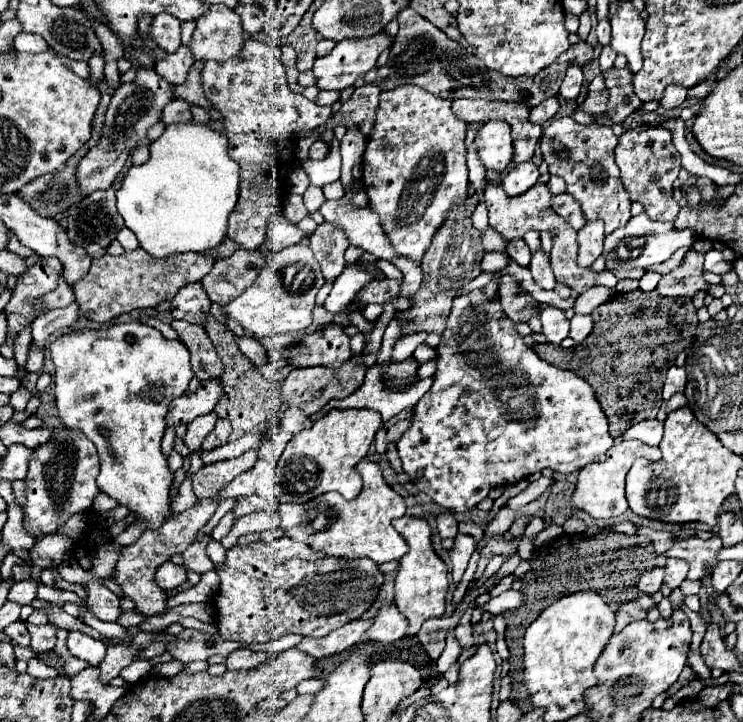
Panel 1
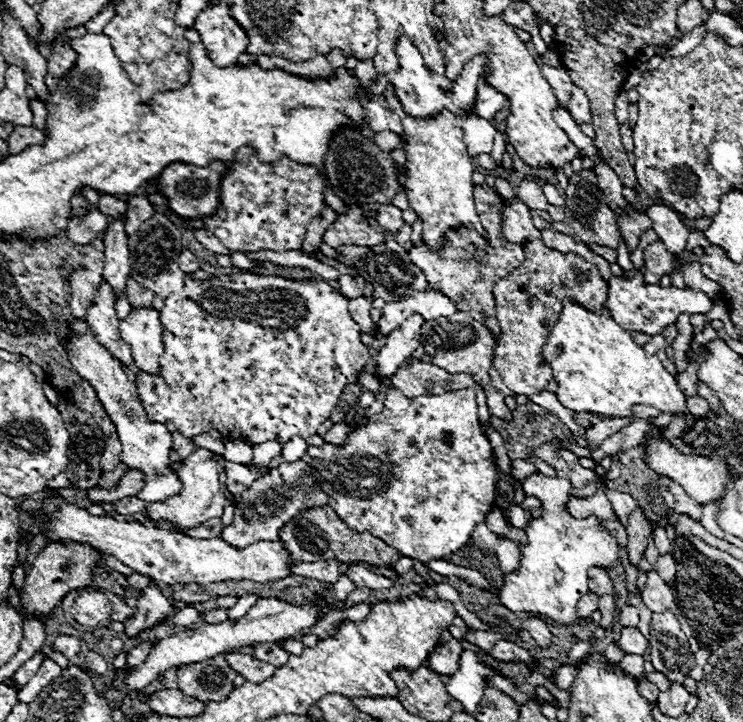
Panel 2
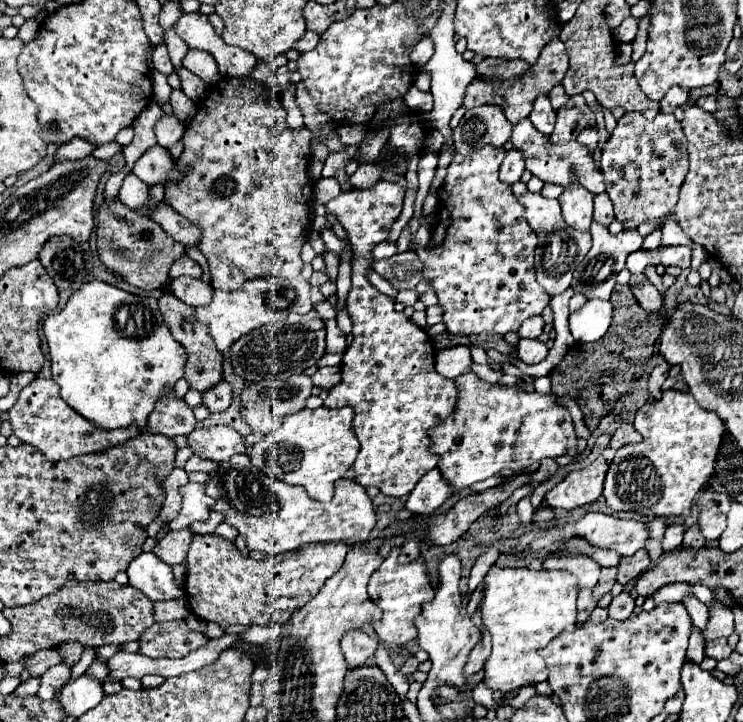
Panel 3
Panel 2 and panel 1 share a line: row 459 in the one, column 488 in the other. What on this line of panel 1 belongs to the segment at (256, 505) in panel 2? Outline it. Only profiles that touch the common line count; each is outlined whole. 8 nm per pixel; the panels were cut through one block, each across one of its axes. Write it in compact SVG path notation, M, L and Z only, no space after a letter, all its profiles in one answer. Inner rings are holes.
M474 290L454 298L448 328L438 346L434 384L416 404L412 426L396 448L404 472L418 490L454 514L468 514L496 486L516 484L544 468L570 474L590 462L604 460L604 454L612 448L612 436L608 434L608 420L592 386L574 372L556 368L538 358L536 352L524 344L500 302L492 302L482 290ZM472 358L490 358L490 362L474 364Z

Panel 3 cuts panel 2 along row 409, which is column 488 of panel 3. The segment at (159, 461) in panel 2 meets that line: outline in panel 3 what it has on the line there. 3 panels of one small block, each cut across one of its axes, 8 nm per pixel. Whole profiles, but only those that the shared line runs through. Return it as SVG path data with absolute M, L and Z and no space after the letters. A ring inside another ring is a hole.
M474 106L466 110L464 118L454 128L454 148L466 156L486 144L500 148L510 138L510 132L512 124L506 120L500 106Z

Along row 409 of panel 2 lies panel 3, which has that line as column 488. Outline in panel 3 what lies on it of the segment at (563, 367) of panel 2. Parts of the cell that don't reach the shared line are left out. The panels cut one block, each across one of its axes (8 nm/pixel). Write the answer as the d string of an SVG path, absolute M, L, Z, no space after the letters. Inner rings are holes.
M494 564L494 566L490 566L490 570L486 572L486 576L484 576L484 580L482 580L482 602L480 602L480 606L478 606L478 612L480 612L480 616L482 616L482 626L490 632L490 636L492 636L492 654L488 656L488 660L484 662L484 684L488 686L488 688L492 688L492 690L500 690L500 692L512 692L512 690L518 690L518 688L522 688L522 686L526 686L526 684L532 684L532 682L542 682L542 680L546 680L546 676L548 676L548 670L546 670L546 664L544 664L544 660L538 656L538 650L540 648L544 648L552 638L556 638L560 632L572 632L572 630L576 630L576 578L570 574L570 572L566 572L566 570L530 570L530 568L502 568L502 566L498 566L498 564Z

